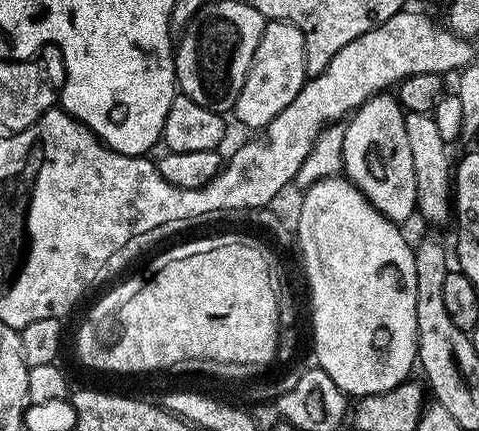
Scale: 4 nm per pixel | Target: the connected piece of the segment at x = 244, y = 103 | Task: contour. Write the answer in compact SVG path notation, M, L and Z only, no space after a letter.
M269 21L263 31L263 39L259 39L259 47L255 47L255 57L251 59L243 91L239 91L232 116L249 129L264 130L271 119L275 119L275 115L279 115L279 111L299 95L306 80L305 40L299 27L290 21Z

